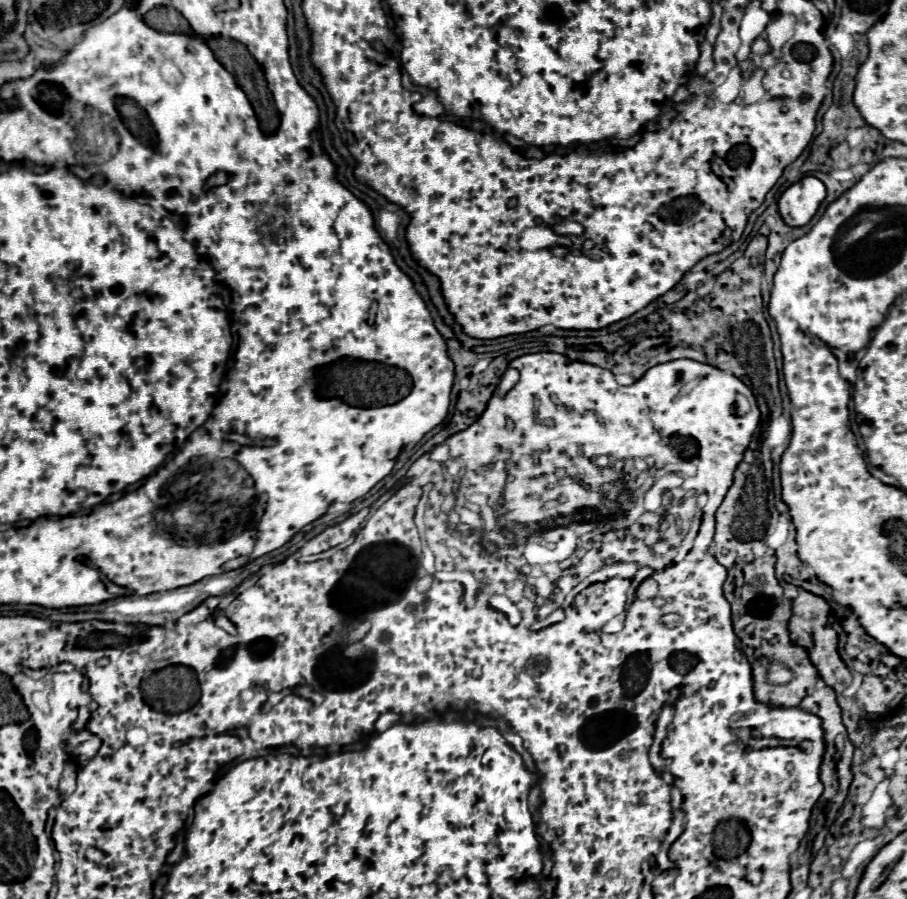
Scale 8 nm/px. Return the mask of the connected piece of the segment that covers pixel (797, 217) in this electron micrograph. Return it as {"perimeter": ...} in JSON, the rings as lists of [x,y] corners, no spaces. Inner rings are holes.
{"perimeter":[[[808,175],[802,181],[790,185],[778,201],[778,209],[784,223],[790,227],[806,225],[816,215],[824,197],[826,187],[818,177]]]}

